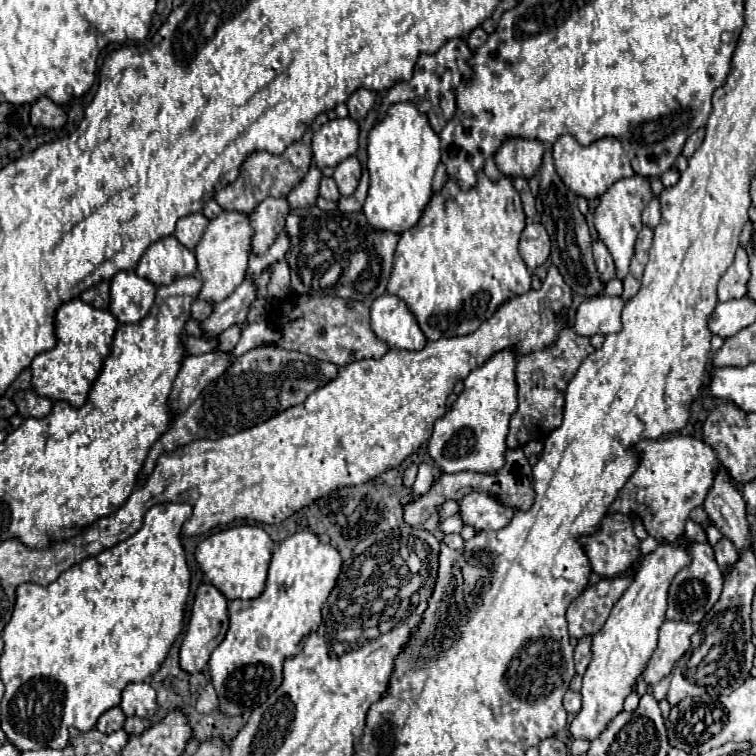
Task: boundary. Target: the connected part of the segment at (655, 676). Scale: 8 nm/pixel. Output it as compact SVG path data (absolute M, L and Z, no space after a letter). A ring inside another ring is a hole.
M663 621L659 629L659 645L643 671L643 679L649 685L657 685L667 673L671 673L673 665L683 657L683 653L691 647L691 635L699 629L699 623L689 621Z

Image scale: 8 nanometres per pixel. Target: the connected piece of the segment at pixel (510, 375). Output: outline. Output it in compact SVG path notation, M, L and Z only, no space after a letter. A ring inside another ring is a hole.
M515 349L497 351L485 365L469 373L469 377L465 379L463 393L447 409L447 413L435 421L435 429L427 443L427 449L435 465L441 467L445 473L459 471L495 473L503 467L509 419L517 409L515 365L517 365Z

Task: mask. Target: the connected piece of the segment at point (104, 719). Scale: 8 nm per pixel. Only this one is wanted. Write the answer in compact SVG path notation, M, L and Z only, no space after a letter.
M113 707L113 709L105 711L105 713L99 717L99 721L97 721L95 727L97 727L101 733L113 733L113 731L119 731L119 729L123 727L123 721L125 721L123 711L121 711L119 707Z

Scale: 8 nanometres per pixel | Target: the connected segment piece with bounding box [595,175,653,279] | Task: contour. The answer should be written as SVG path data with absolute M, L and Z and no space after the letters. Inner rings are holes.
M633 175L629 179L619 179L617 183L613 183L603 195L601 201L595 209L595 229L599 233L599 239L607 245L613 261L615 261L615 269L617 269L617 279L623 279L629 271L629 261L633 257L633 245L637 239L637 233L641 231L641 211L645 207L647 201L651 201L651 189L649 189L649 181L641 175Z

